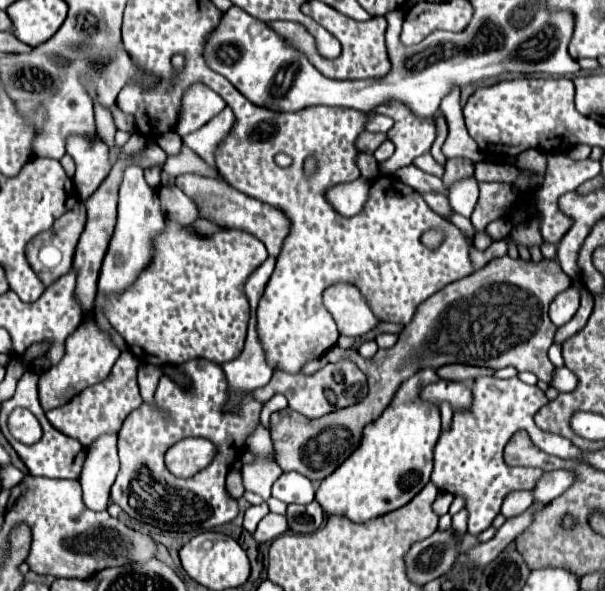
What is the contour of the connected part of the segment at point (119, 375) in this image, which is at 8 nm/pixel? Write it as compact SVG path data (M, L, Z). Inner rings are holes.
M125 349L121 357L117 359L117 363L113 365L113 371L103 383L87 387L79 395L73 397L65 407L47 411L49 423L57 431L77 439L83 447L89 447L101 435L107 435L107 433L117 435L121 431L125 417L143 403L139 395L139 387L137 387L137 367L139 367L137 357L129 349Z

